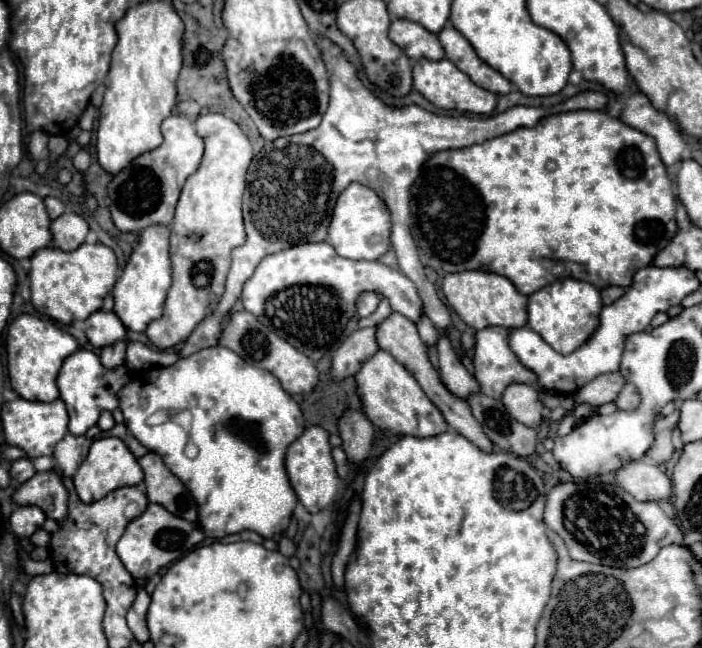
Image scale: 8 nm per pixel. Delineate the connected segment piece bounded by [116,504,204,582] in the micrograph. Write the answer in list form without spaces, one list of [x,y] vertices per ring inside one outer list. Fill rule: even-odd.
[[[148,504],[146,512],[142,516],[134,518],[126,526],[116,550],[118,550],[118,556],[120,556],[122,564],[126,566],[126,570],[132,574],[134,580],[140,582],[140,580],[150,578],[152,574],[156,574],[160,568],[168,566],[170,562],[178,560],[186,552],[190,552],[202,540],[204,540],[204,534],[196,524],[170,514],[160,504]]]

